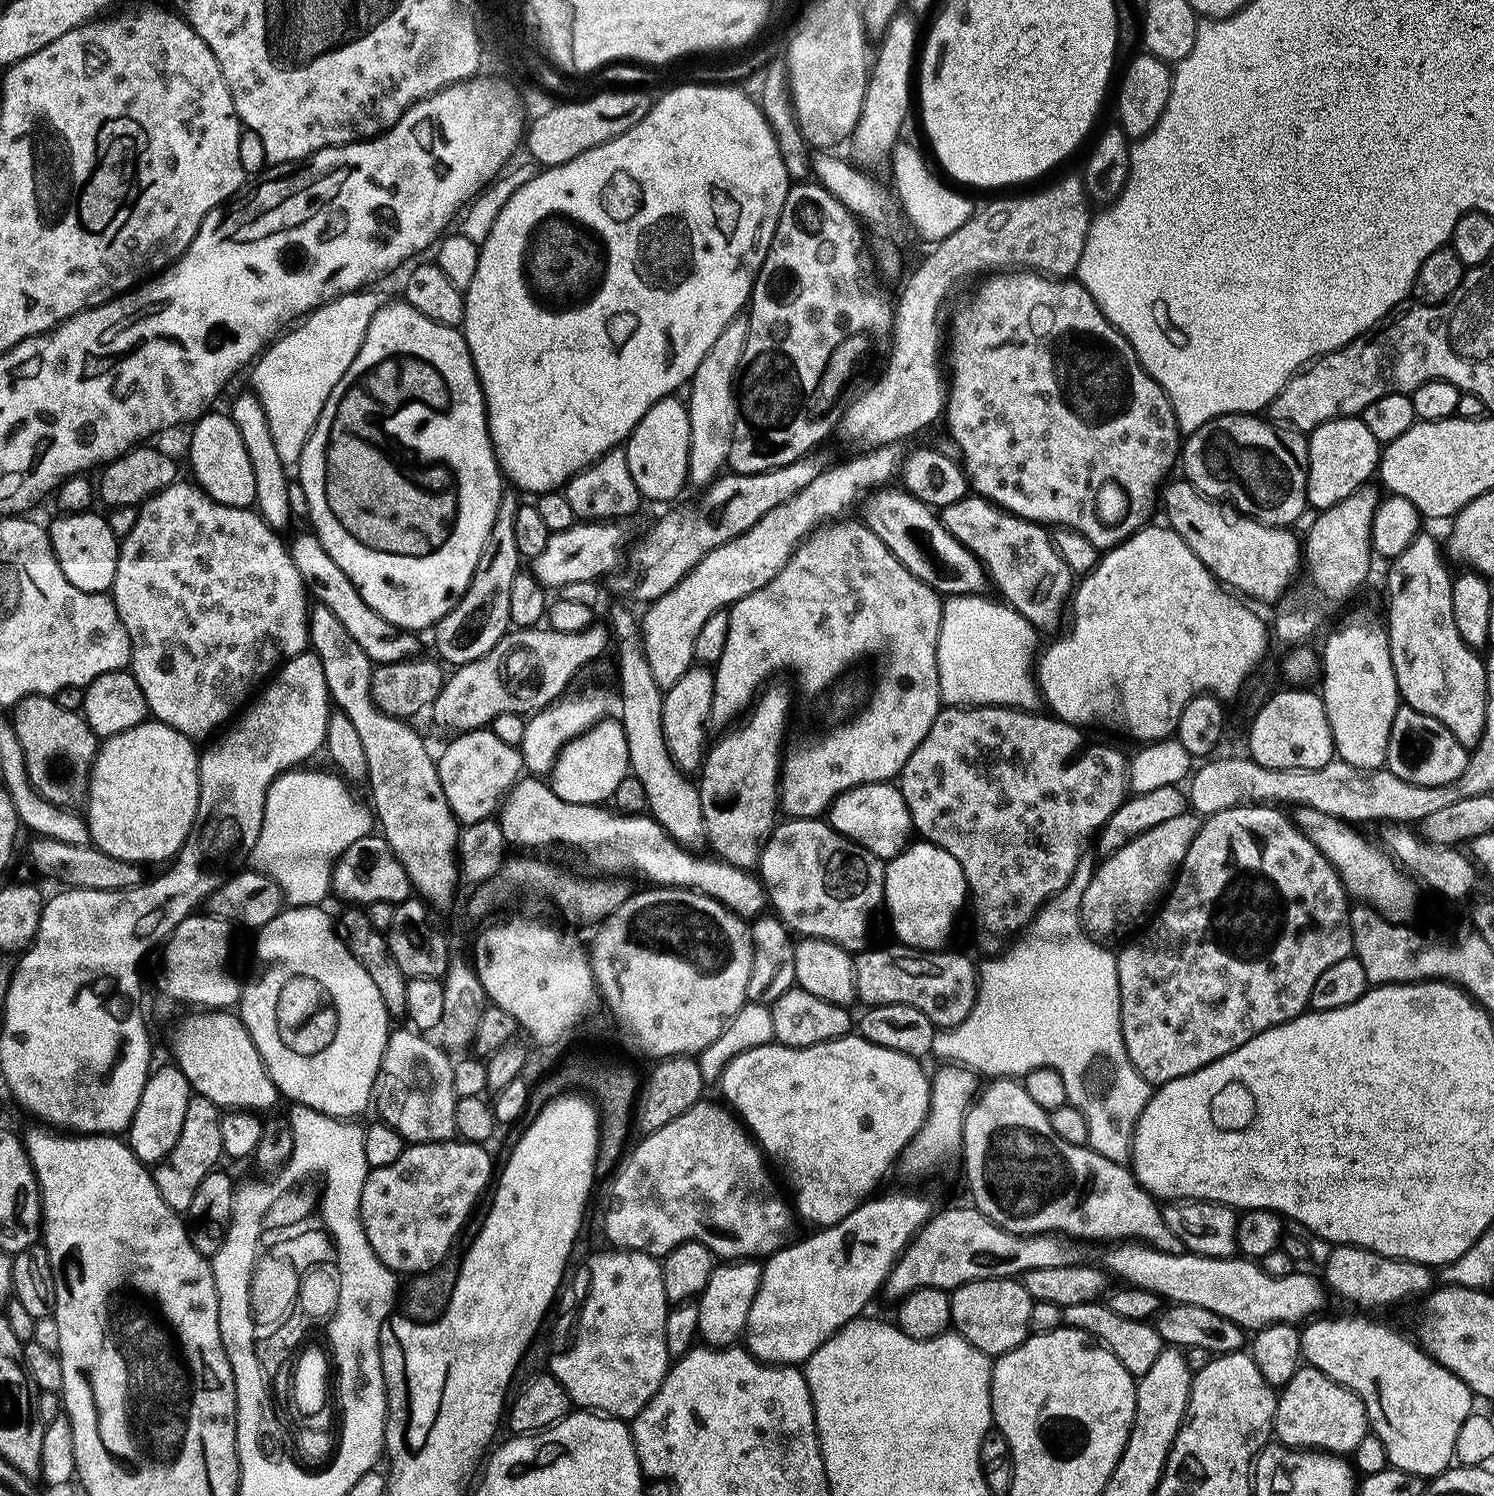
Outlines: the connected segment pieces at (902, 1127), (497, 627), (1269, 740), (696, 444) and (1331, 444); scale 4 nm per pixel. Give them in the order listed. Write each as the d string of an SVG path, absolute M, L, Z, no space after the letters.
M849 1034L844 1037L843 1040L832 1040L829 1044L819 1044L818 1046L814 1046L813 1048L786 1048L783 1044L778 1044L775 1042L769 1042L769 1044L764 1044L761 1048L752 1048L749 1047L740 1056L733 1058L733 1060L726 1066L724 1073L721 1074L719 1081L718 1081L718 1088L721 1088L724 1091L724 1096L728 1101L726 1101L727 1107L731 1109L733 1113L742 1121L745 1128L748 1129L749 1132L752 1134L753 1140L756 1141L757 1144L760 1146L761 1152L764 1153L765 1157L773 1165L776 1164L780 1167L780 1172L782 1175L788 1179L788 1184L792 1187L792 1196L796 1199L796 1204L794 1203L794 1212L797 1217L801 1221L804 1220L808 1224L813 1224L811 1227L816 1230L823 1230L826 1228L832 1228L835 1224L840 1224L855 1208L860 1207L861 1204L865 1203L877 1191L875 1190L876 1187L879 1186L880 1183L884 1180L884 1175L887 1174L888 1171L891 1170L892 1167L897 1167L898 1161L903 1157L904 1151L908 1148L908 1144L914 1137L918 1135L922 1126L928 1120L928 1111L930 1110L930 1106L932 1105L932 1080L930 1076L927 1076L926 1073L920 1069L921 1061L917 1059L915 1056L907 1056L906 1054L898 1054L894 1050L886 1050L882 1046L874 1046L871 1044L870 1041L861 1038L859 1035L856 1034Z
M505 491L504 497L500 500L494 530L490 530L490 538L486 538L484 553L478 562L478 570L474 574L468 593L460 597L456 609L434 629L436 648L440 651L439 659L445 665L452 664L453 669L485 658L486 654L490 654L513 627L510 616L510 596L514 580L522 572L520 566L522 557L514 530L514 525L518 522L518 510L522 507L522 500L519 498L521 499L515 491Z
M1288 690L1280 692L1260 713L1252 724L1252 733L1248 736L1250 759L1270 770L1322 770L1337 759L1334 734L1330 730L1330 718L1326 718L1326 706L1323 695L1308 690Z
M741 318L726 326L726 330L722 330L722 338L714 342L714 350L706 354L702 366L698 366L690 381L692 393L686 397L692 431L688 478L693 485L697 484L700 490L715 483L721 473L729 467L728 455L736 425L736 377L740 374L740 363L747 341L747 319Z
M1348 417L1324 424L1309 437L1310 470L1307 496L1309 505L1318 512L1333 508L1358 489L1365 487L1379 471L1382 445L1367 429L1363 419Z

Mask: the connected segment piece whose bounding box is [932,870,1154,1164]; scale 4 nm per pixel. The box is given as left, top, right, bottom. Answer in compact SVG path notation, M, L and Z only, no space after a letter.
M1077 870L1074 878L1066 886L1066 890L1049 900L1044 905L1044 909L1036 915L1036 919L1028 925L1026 931L1005 951L1003 954L993 955L988 961L978 968L980 977L980 992L976 995L976 1005L970 1014L967 1022L962 1026L951 1030L937 1031L932 1047L932 1056L940 1059L952 1066L969 1068L972 1072L987 1078L1023 1078L1034 1070L1049 1068L1058 1074L1062 1074L1062 1082L1066 1082L1066 1094L1068 1103L1083 1114L1089 1124L1089 1140L1087 1147L1094 1149L1102 1158L1110 1158L1115 1164L1124 1164L1132 1154L1132 1139L1136 1133L1136 1124L1142 1118L1146 1106L1152 1101L1153 1087L1147 1084L1138 1074L1134 1062L1130 1062L1130 1054L1126 1050L1126 1042L1122 1034L1122 1018L1120 1017L1120 983L1118 982L1118 966L1116 965L1118 956L1115 951L1107 952L1103 948L1103 943L1097 942L1089 933L1084 931L1082 922L1082 898L1086 894L1086 886L1090 886L1092 872Z

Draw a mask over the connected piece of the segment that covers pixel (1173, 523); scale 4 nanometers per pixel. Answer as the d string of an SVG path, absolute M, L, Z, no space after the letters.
M1173 479L1162 492L1162 512L1168 515L1167 527L1176 532L1182 542L1190 546L1190 550L1194 550L1194 554L1221 585L1229 589L1237 588L1232 590L1241 597L1249 596L1244 597L1249 601L1278 603L1295 582L1296 575L1299 572L1301 575L1301 537L1296 537L1295 531L1287 528L1271 528L1251 520L1235 508L1221 504L1219 500L1211 500L1199 488L1188 483L1187 479L1179 479Z

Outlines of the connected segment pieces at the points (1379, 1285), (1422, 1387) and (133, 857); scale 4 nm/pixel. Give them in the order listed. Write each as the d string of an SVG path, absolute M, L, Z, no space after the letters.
M1345 1244L1333 1247L1328 1264L1322 1268L1322 1274L1323 1283L1333 1297L1341 1296L1360 1308L1380 1308L1383 1304L1404 1304L1407 1300L1418 1299L1419 1296L1424 1298L1438 1284L1433 1269L1425 1264L1386 1258L1382 1254Z
M1336 1316L1333 1320L1324 1320L1325 1318L1317 1318L1303 1329L1304 1338L1304 1360L1307 1367L1317 1368L1322 1374L1326 1374L1326 1378L1330 1378L1334 1382L1338 1382L1342 1386L1346 1386L1346 1390L1350 1390L1354 1394L1358 1394L1360 1401L1366 1406L1366 1414L1368 1415L1368 1423L1374 1436L1380 1439L1380 1444L1384 1447L1384 1452L1388 1455L1387 1463L1391 1467L1398 1469L1406 1474L1414 1474L1421 1478L1435 1478L1444 1475L1453 1467L1456 1455L1454 1454L1454 1446L1458 1446L1458 1433L1462 1430L1463 1423L1466 1418L1474 1415L1472 1408L1472 1400L1474 1401L1474 1393L1467 1384L1456 1377L1450 1370L1446 1370L1432 1356L1424 1351L1423 1347L1415 1339L1412 1340L1408 1336L1403 1336L1400 1332L1395 1332L1388 1324L1379 1324L1376 1320L1367 1320L1364 1316Z
M145 722L134 730L107 737L101 743L88 781L86 821L92 844L101 852L110 854L110 858L141 866L167 865L173 858L179 857L192 836L192 829L196 827L200 805L201 753L196 752L196 748L189 736L183 736L178 730L159 722Z

